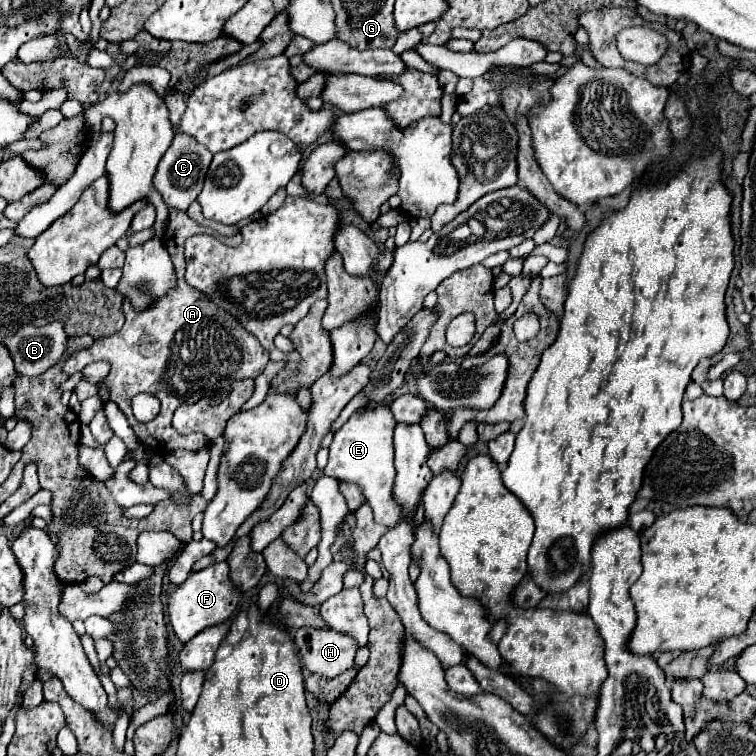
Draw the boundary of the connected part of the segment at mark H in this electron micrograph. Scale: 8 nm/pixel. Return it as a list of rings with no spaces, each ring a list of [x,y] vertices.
[[[300,627],[294,635],[294,643],[304,665],[312,673],[320,673],[328,679],[352,667],[358,651],[354,637],[332,627]]]

